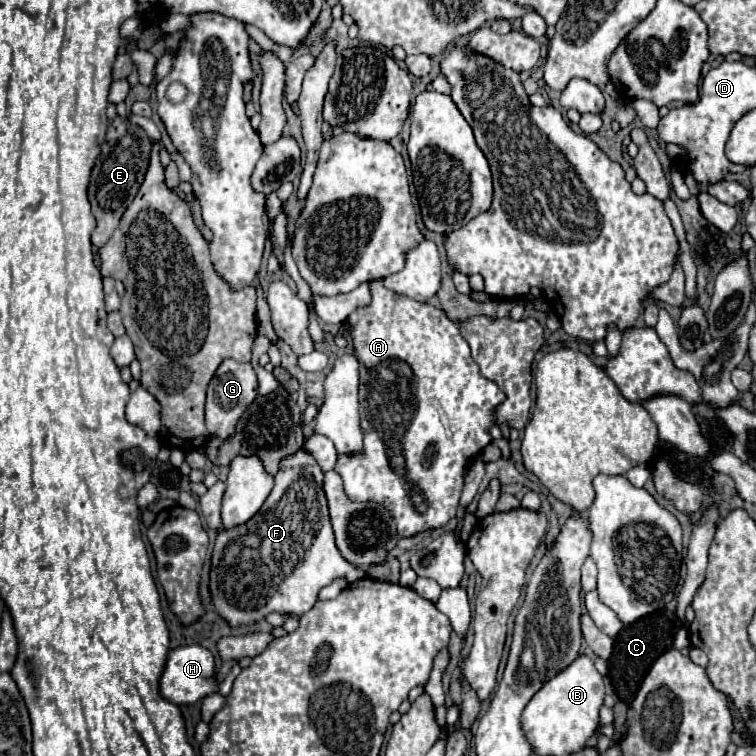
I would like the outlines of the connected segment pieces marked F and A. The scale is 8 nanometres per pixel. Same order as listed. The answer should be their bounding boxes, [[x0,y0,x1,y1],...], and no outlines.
[[210,450,364,626],[334,280,506,538]]

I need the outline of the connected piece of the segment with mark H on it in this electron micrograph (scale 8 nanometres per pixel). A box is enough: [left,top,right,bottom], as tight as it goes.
[160,646,218,704]

